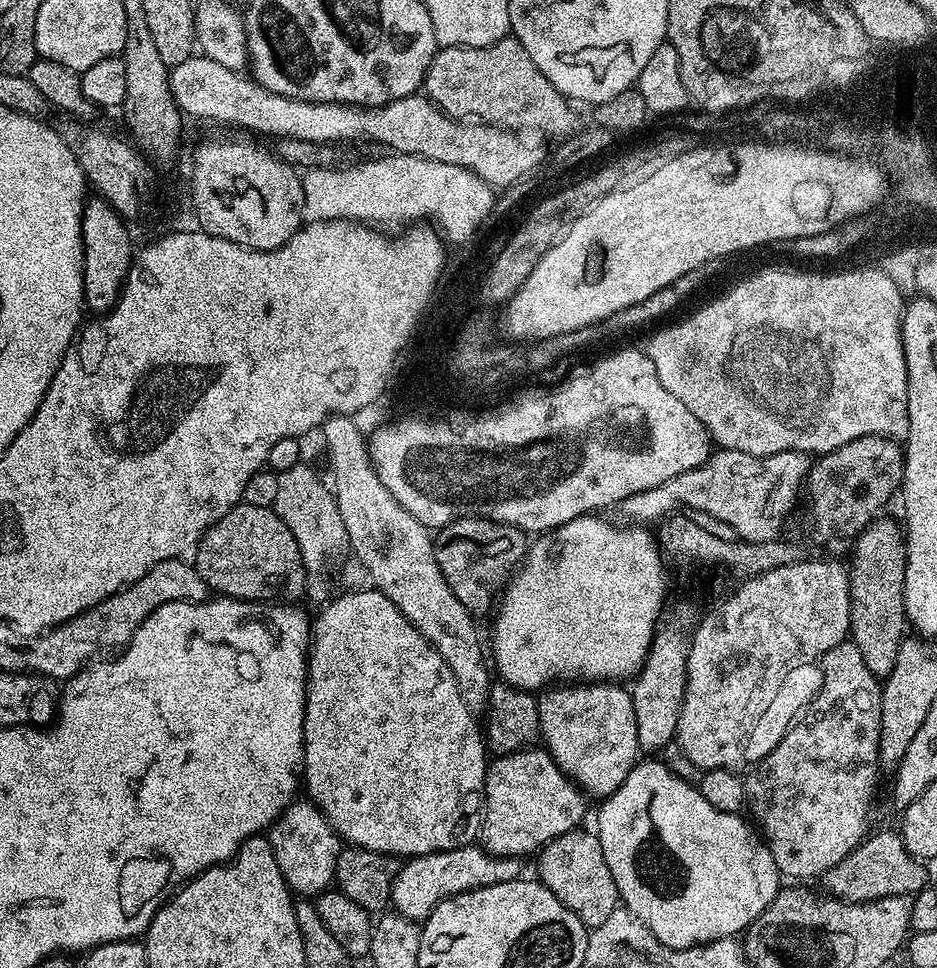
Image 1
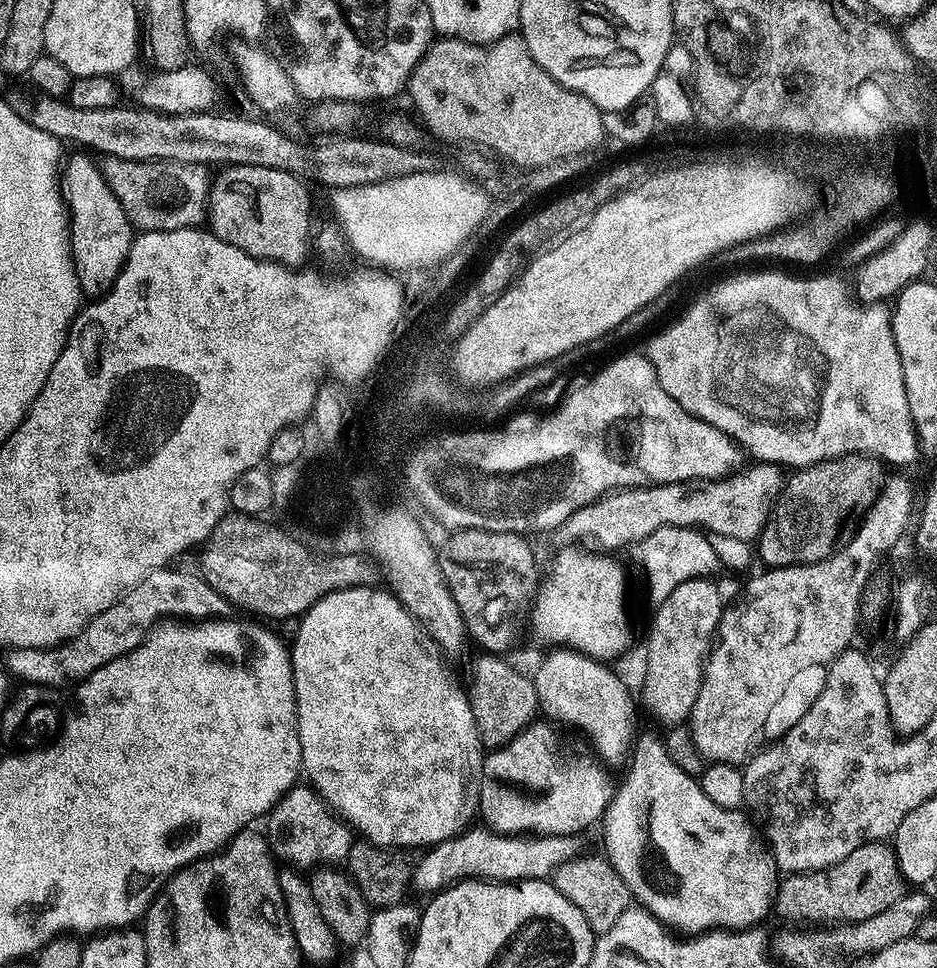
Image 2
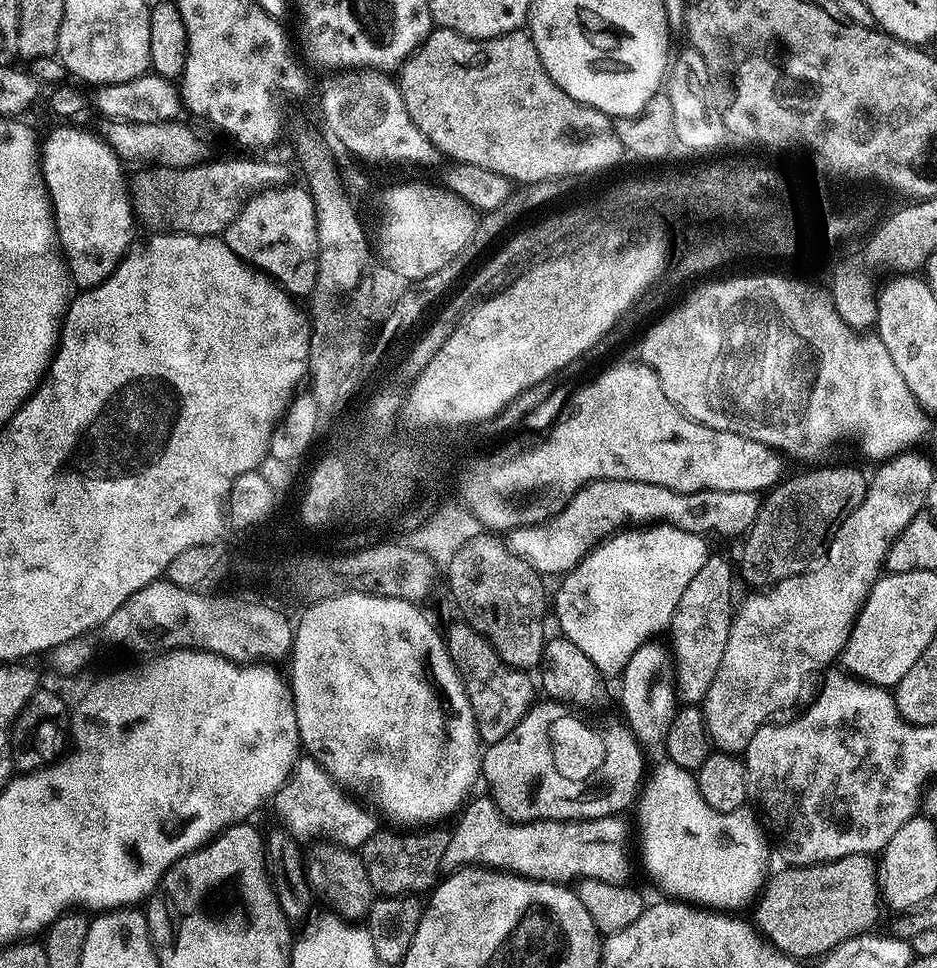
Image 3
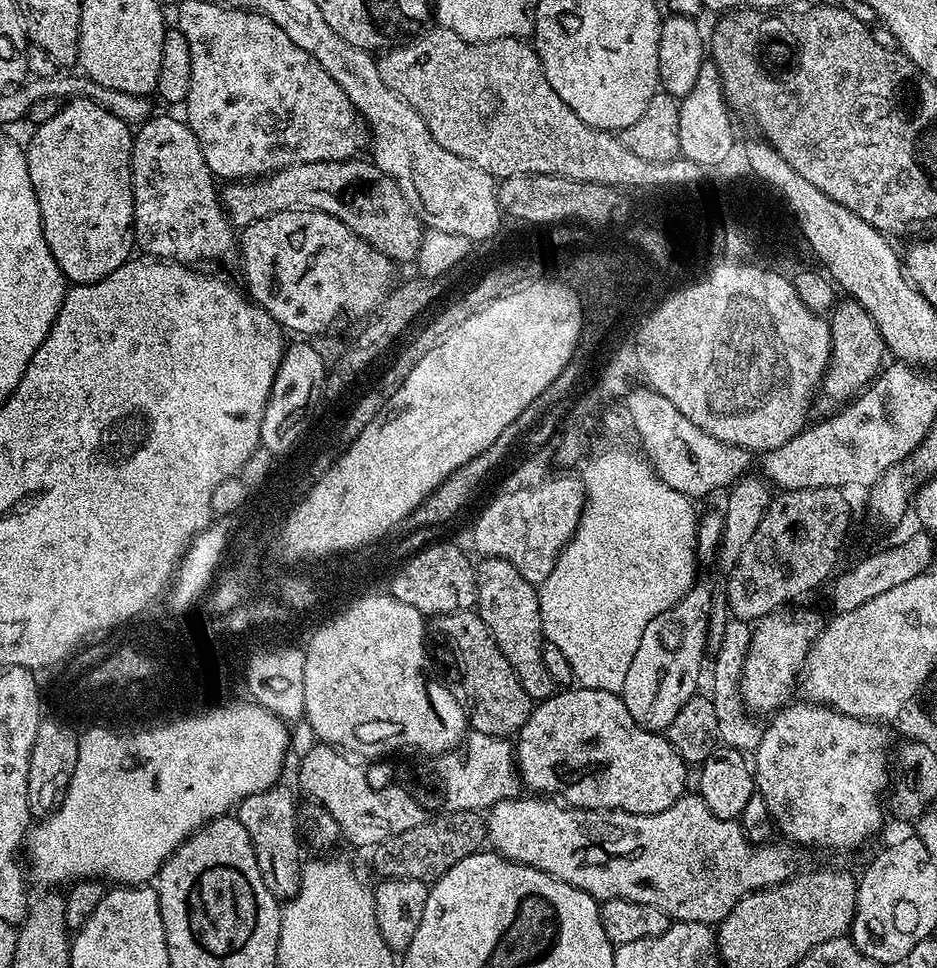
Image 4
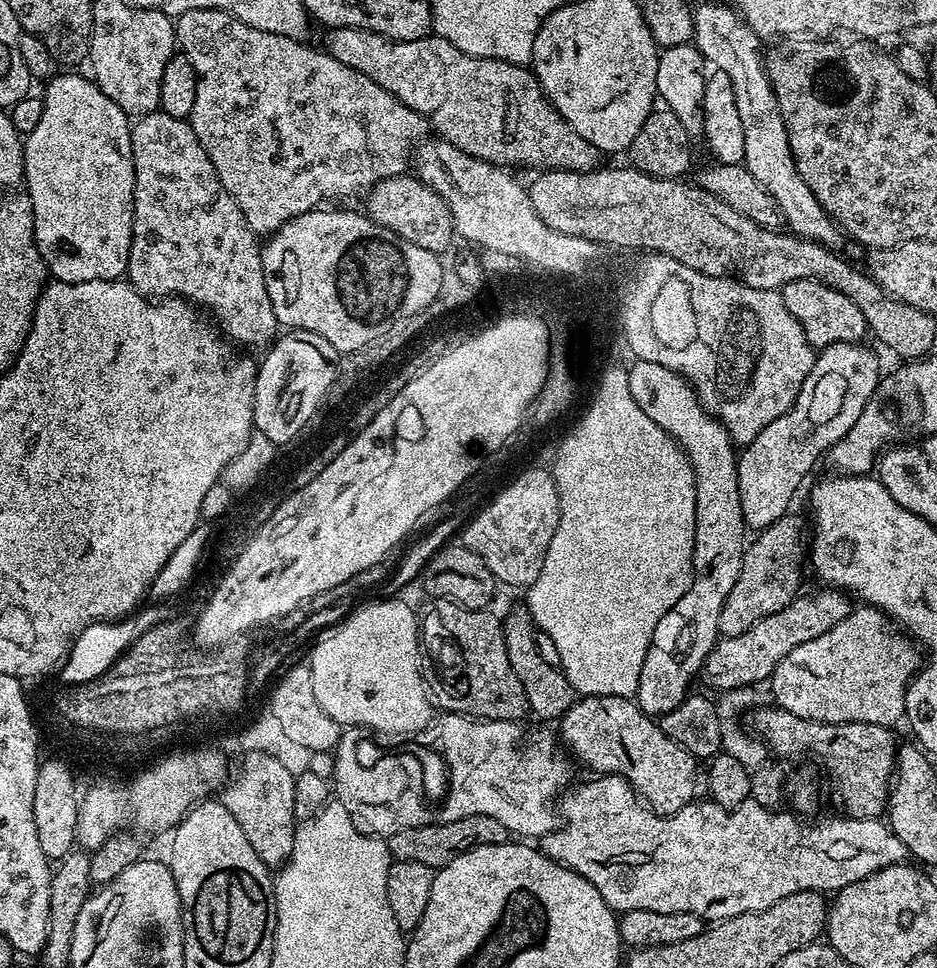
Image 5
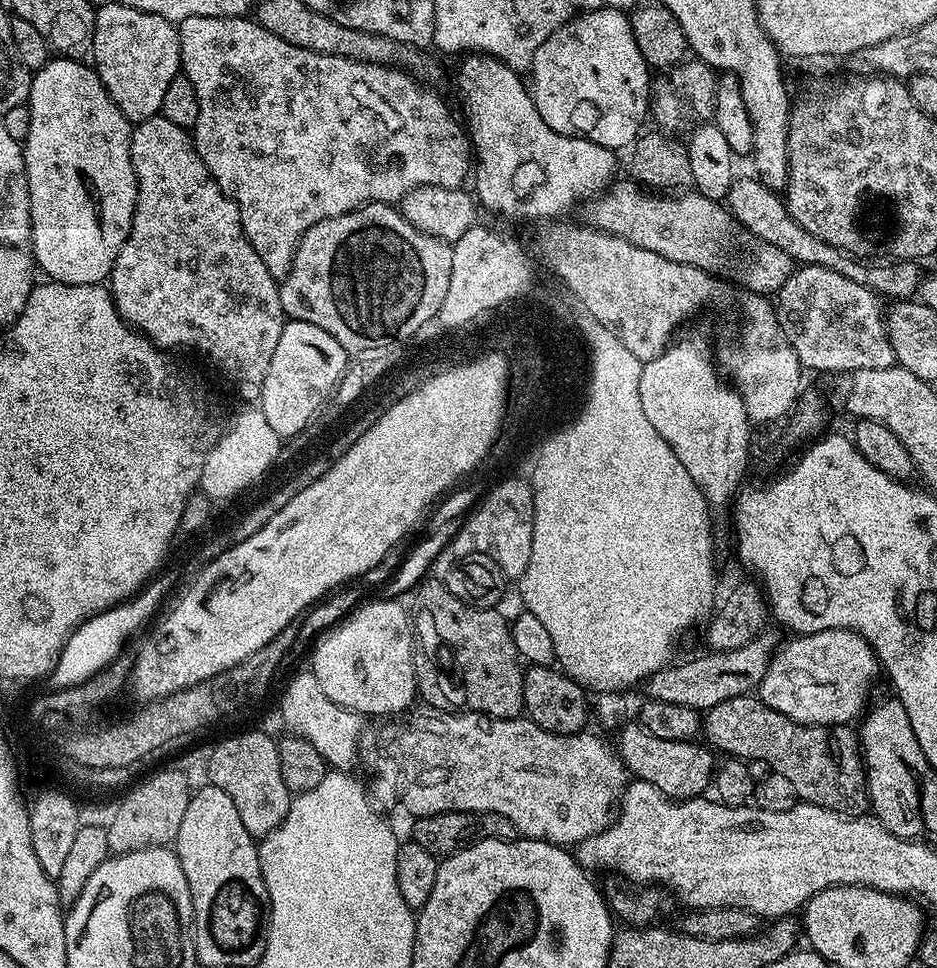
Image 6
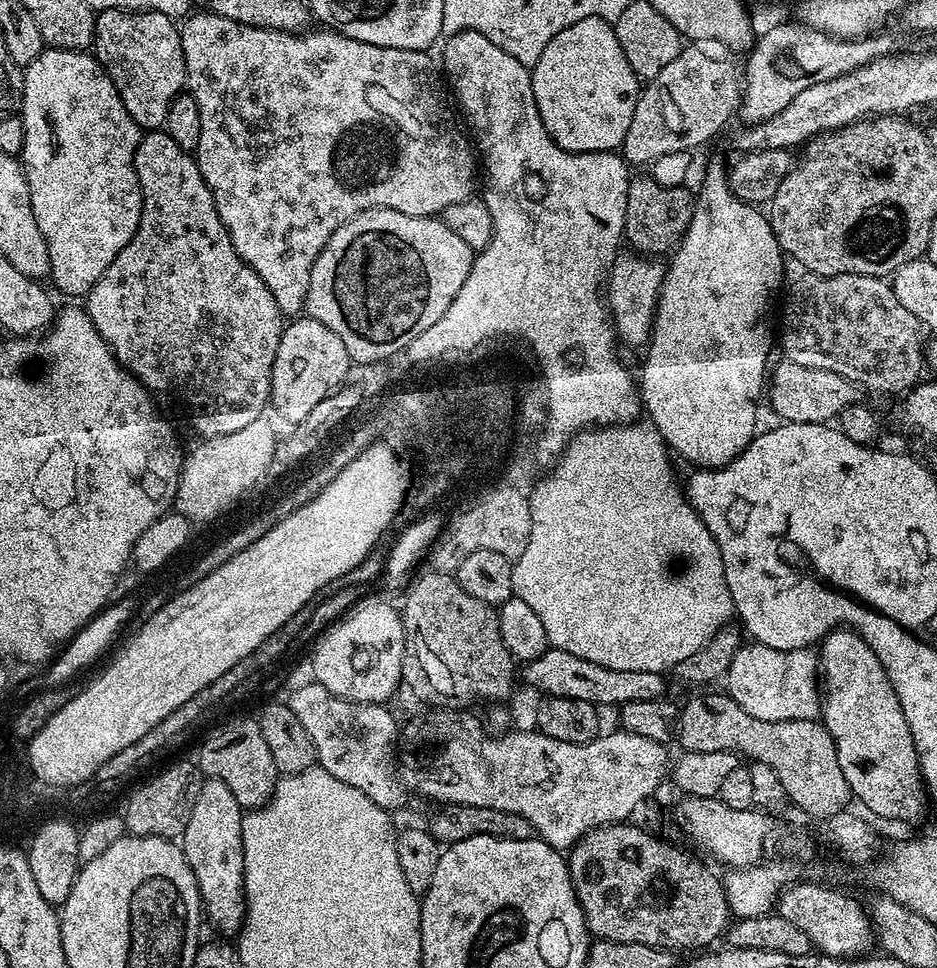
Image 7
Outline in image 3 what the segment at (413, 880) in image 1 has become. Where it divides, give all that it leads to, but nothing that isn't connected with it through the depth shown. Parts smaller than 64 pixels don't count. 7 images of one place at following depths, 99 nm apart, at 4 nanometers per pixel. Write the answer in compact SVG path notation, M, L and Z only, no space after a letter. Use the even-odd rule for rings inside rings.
M483 794L475 800L469 799L465 803L462 811L459 813L460 822L457 828L452 832L452 840L450 846L447 847L447 856L444 859L444 868L448 870L459 870L465 866L479 866L482 868L495 868L498 872L510 872L514 876L525 876L527 880L544 880L548 884L571 885L571 880L575 882L583 882L585 880L597 880L600 883L627 885L628 880L632 876L632 856L628 853L628 828L620 821L619 815L603 816L597 820L530 820L527 822L517 822L511 820L501 811L499 805L492 799L491 795Z

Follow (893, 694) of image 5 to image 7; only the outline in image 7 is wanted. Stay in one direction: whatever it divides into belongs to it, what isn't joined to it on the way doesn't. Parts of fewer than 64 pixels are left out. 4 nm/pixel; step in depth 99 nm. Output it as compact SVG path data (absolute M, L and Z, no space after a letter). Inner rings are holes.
M755 642L741 643L728 667L727 695L731 696L746 714L762 718L762 722L786 722L787 720L814 720L822 712L822 692L818 687L818 656L812 648L802 650L774 650Z

